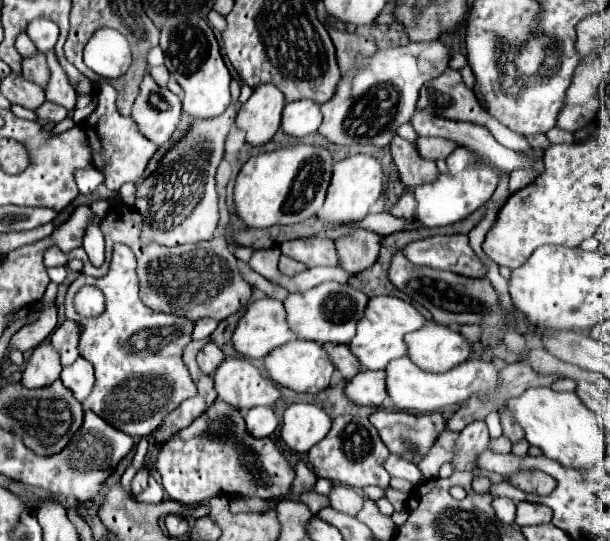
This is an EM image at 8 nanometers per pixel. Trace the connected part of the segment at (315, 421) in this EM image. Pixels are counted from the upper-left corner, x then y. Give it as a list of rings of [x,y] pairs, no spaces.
[[[292,404],[282,414],[280,440],[294,452],[306,454],[330,430],[330,416],[316,404]]]

